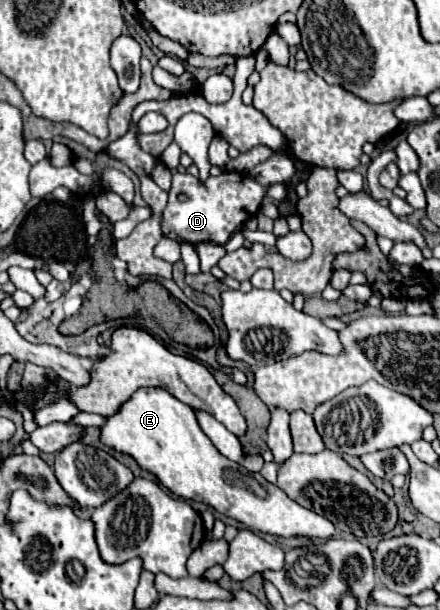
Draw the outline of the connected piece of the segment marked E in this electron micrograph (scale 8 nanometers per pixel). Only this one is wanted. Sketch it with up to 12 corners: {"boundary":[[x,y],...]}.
{"boundary":[[138,388],[100,426],[178,498],[252,532],[334,536],[330,520],[222,456],[194,410]]}

